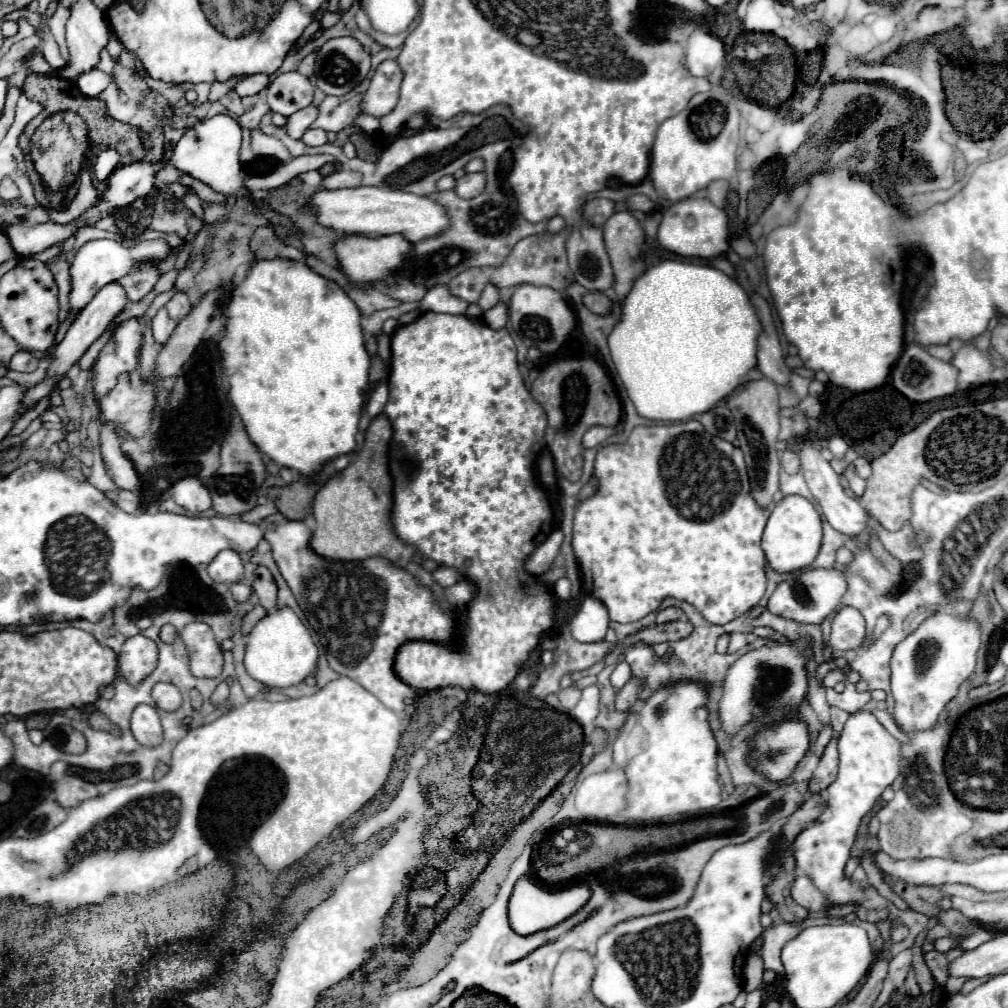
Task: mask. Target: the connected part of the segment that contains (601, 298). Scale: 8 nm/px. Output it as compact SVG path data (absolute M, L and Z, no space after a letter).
M586 294L586 296L584 296L584 306L586 306L590 312L598 314L598 316L606 316L606 314L612 312L614 302L612 302L610 298L606 298L604 294Z

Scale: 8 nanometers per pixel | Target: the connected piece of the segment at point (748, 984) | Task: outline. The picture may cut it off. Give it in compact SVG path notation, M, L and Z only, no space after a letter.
M750 954L744 966L744 990L746 992L752 992L762 986L762 972L764 972L764 966L762 966L760 954Z

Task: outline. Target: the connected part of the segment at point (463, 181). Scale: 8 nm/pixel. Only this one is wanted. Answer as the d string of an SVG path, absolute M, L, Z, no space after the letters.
M476 172L476 174L466 174L456 182L456 194L460 198L474 198L478 194L482 194L486 188L486 174L484 172Z

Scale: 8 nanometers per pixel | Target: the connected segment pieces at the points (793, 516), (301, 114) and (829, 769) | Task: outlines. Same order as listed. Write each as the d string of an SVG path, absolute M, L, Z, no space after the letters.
M786 496L778 504L774 504L762 534L762 550L774 572L790 574L808 568L818 556L820 542L822 542L822 522L812 502L808 502L802 496Z
M306 106L306 108L294 112L292 116L288 116L288 122L284 126L286 134L292 136L292 138L296 138L296 140L300 140L302 134L304 134L304 130L316 120L316 116L318 116L318 108L316 106Z
M832 738L828 742L828 746L824 748L824 754L820 756L820 762L812 774L812 780L810 780L810 790L816 794L824 788L828 788L834 778L836 778L836 772L838 772L838 750L836 750L836 738Z

